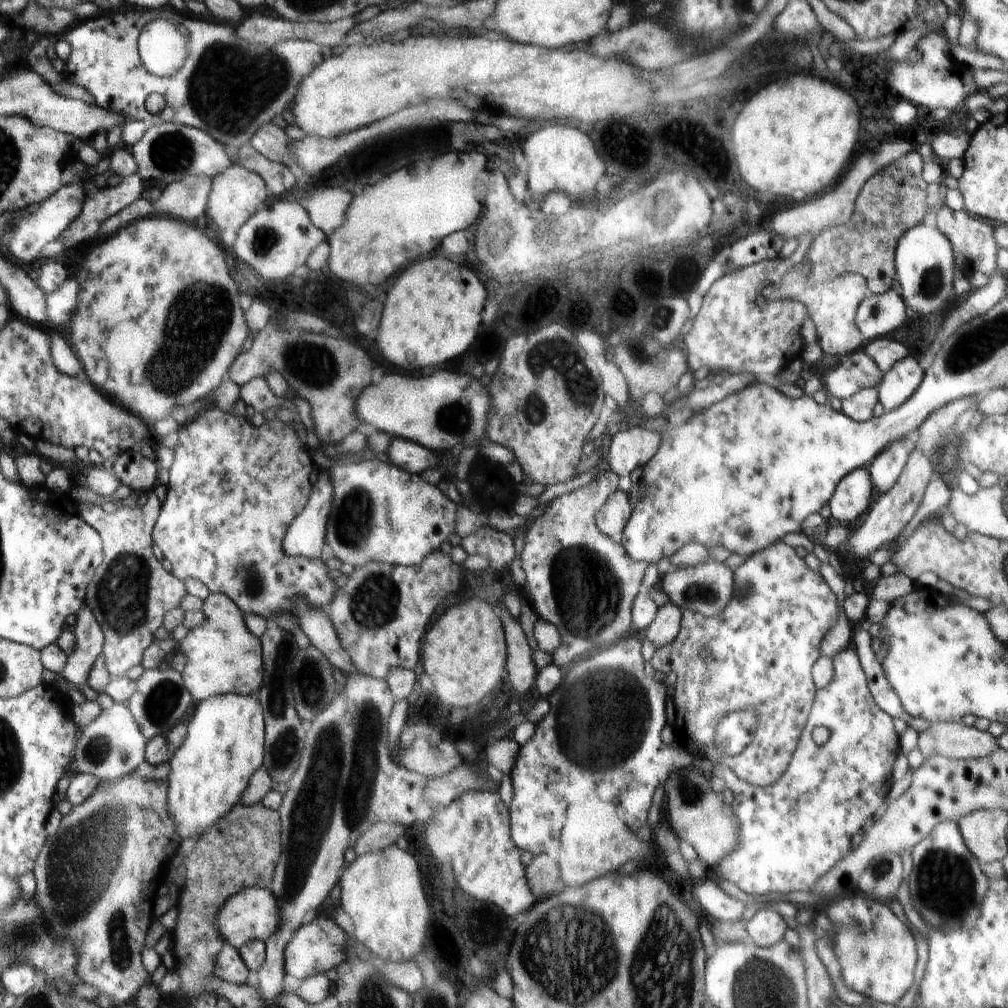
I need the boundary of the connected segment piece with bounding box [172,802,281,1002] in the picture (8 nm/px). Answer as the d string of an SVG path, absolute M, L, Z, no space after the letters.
M262 802L255 804L251 807L243 807L243 805L236 804L233 806L232 810L228 812L228 814L222 816L221 819L217 820L217 823L214 823L212 827L208 827L200 836L198 836L195 840L190 843L190 846L186 848L186 853L180 858L176 858L174 860L174 864L180 864L183 862L186 867L186 881L184 886L181 888L179 892L179 903L177 904L177 920L176 926L172 930L172 945L173 945L173 954L176 960L175 971L179 974L181 985L180 992L182 996L184 996L184 1000L182 1002L186 1002L188 999L196 996L198 993L202 991L206 991L203 986L203 980L208 975L214 975L213 966L215 965L215 960L221 952L221 948L226 944L226 942L221 937L221 934L217 931L217 928L214 926L216 923L216 918L218 911L221 910L222 903L225 902L226 899L229 899L232 895L239 893L240 891L244 891L245 888L254 888L255 886L264 886L266 889L270 889L270 884L273 883L274 875L277 870L277 860L279 859L279 854L281 853L281 822L278 811L273 811L272 809L268 809L262 805Z

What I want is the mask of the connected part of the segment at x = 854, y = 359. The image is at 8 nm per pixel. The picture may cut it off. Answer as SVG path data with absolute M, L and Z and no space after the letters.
M864 351L851 352L842 358L838 366L830 367L821 379L829 397L849 399L861 388L878 386L882 372Z

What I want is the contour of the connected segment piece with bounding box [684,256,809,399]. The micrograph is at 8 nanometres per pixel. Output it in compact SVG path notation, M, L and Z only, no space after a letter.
M782 256L773 259L757 262L756 264L739 268L726 273L710 286L704 304L698 312L698 316L693 319L692 329L685 336L684 343L687 346L685 351L688 369L691 372L698 368L724 369L730 375L744 373L751 375L756 382L767 384L778 389L786 398L797 399L804 395L804 390L792 383L785 383L780 380L780 372L791 359L796 356L801 357L804 350L804 343L800 335L802 321L808 316L807 308L800 301L780 300L770 301L762 296L762 289L768 285L770 280L780 274L786 273L791 262Z

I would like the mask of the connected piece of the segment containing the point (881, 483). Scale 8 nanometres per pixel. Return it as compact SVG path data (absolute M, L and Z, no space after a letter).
M904 437L894 441L880 451L879 456L868 466L867 471L874 482L874 488L881 494L888 492L902 474L909 454L914 450L914 438Z

